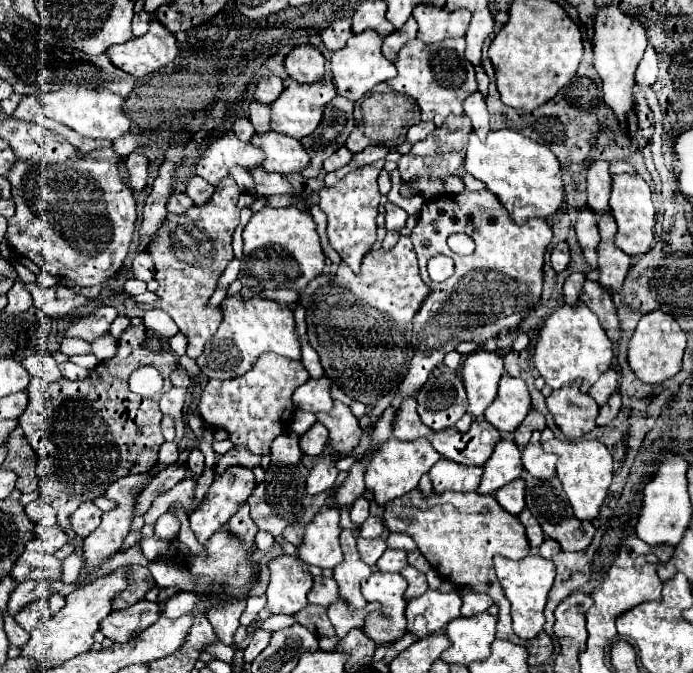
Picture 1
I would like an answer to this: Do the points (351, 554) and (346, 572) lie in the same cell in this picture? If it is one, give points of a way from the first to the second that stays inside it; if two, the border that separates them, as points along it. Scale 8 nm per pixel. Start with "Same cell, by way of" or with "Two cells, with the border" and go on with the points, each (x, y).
Same cell, by way of (350, 563)

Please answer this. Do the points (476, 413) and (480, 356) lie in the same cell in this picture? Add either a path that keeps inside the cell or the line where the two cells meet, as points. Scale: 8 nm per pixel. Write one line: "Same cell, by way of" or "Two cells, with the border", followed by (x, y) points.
Same cell, by way of (486, 401)

